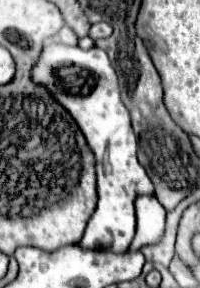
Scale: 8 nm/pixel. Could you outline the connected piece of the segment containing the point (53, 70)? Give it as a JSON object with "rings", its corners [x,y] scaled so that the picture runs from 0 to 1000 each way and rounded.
{"rings":[[[235,149],[165,240],[165,281],[225,295],[355,392],[485,552],[495,705],[395,851],[575,878],[635,872],[685,788],[675,691],[695,677],[775,677],[775,663],[725,580],[705,580],[685,552],[685,476],[665,462],[655,399],[605,351],[595,274],[545,198],[495,163],[425,177],[405,163]]]}

